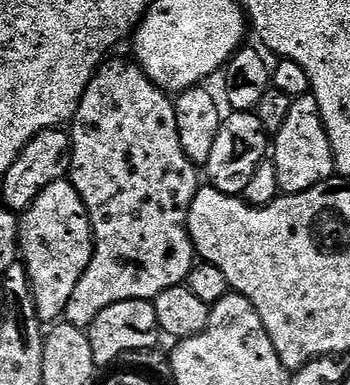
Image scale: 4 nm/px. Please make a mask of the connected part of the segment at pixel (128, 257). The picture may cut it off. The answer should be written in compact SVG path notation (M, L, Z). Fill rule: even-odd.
M109 60L96 70L92 82L86 87L86 91L76 107L76 115L70 122L72 139L70 180L80 198L84 200L84 205L88 208L88 218L92 220L92 258L82 275L82 279L78 279L78 287L74 287L74 295L70 295L70 303L66 303L63 320L67 324L83 330L87 330L88 326L94 323L94 319L98 319L98 315L102 315L102 311L106 311L106 307L110 307L114 303L152 301L162 291L185 284L193 265L197 264L198 261L196 248L192 246L192 240L188 234L188 212L190 211L190 203L194 203L194 195L200 190L202 177L200 178L196 174L199 173L197 166L193 165L191 159L186 155L186 151L182 147L182 139L178 139L178 119L176 118L176 106L173 98L164 90L159 89L141 71L135 60L111 61Z

